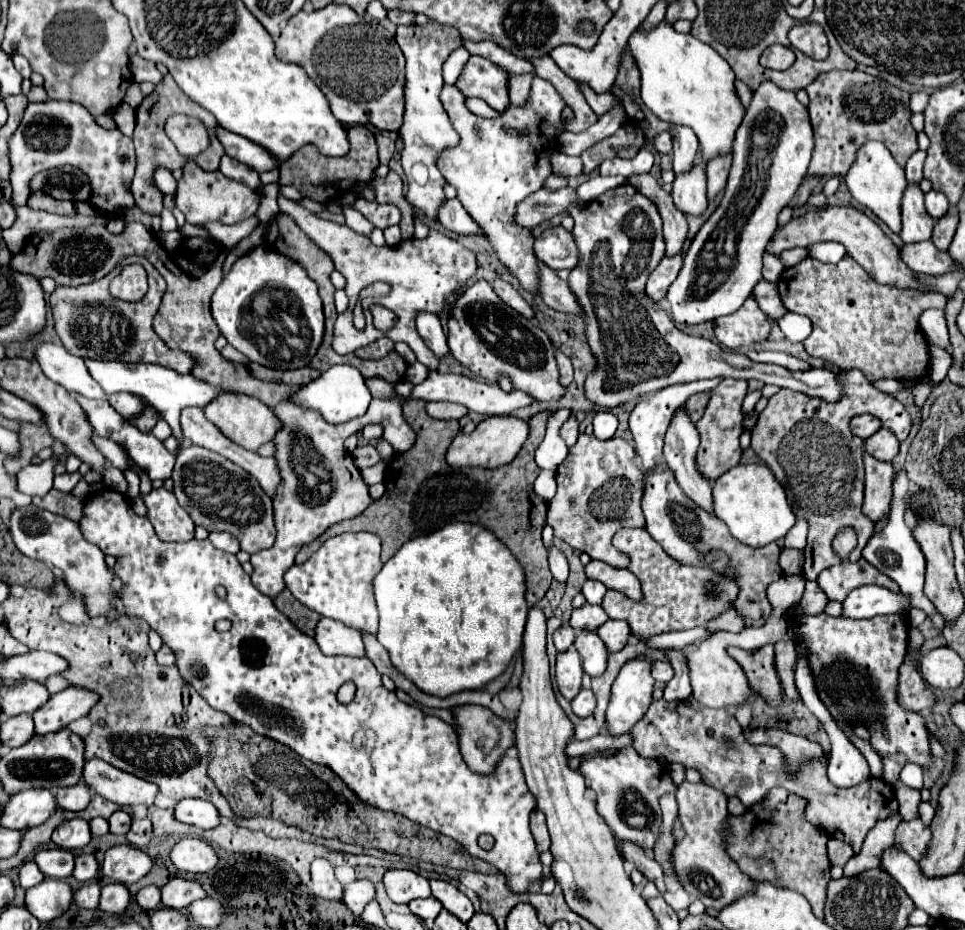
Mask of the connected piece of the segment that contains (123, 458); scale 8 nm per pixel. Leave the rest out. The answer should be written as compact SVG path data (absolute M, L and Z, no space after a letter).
M94 433L94 435L92 435L92 443L96 445L96 449L104 455L104 459L106 459L112 467L116 467L116 469L120 469L120 471L126 471L126 469L130 467L128 455L124 455L124 451L122 451L114 441L102 439L102 437L98 437L98 435Z

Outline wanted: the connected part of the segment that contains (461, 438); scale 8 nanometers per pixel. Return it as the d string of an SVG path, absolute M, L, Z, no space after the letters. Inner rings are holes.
M514 415L486 417L476 425L476 429L470 435L460 433L452 441L452 445L448 449L448 455L446 455L446 461L452 467L484 467L484 469L488 467L488 469L494 469L494 467L506 465L518 455L518 451L522 449L528 433L530 433L528 421L518 419Z

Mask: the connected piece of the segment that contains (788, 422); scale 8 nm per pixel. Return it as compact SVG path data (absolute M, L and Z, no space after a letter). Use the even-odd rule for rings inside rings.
M844 371L840 373L840 381L846 385L846 395L840 403L826 403L822 399L808 397L804 393L796 393L790 389L782 389L774 397L770 397L768 407L760 413L756 429L752 431L752 449L754 453L768 463L776 479L782 483L788 495L788 503L798 519L808 519L810 533L808 545L804 549L804 577L808 581L816 581L818 573L838 565L842 559L834 553L832 541L842 527L852 527L858 535L858 545L852 549L848 559L854 563L860 559L860 551L864 549L866 541L874 533L874 521L868 521L862 513L864 501L864 465L862 465L862 441L854 437L850 429L850 421L856 415L870 413L882 421L882 427L894 431L898 441L904 441L912 429L912 419L904 405L878 391L860 371ZM812 459L824 459L826 467L820 473L820 479L812 481L806 477L804 471L798 471L802 463L820 463ZM796 469L796 473L790 473Z

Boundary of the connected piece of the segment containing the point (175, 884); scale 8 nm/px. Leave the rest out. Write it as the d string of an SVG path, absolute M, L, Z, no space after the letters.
M182 877L170 879L160 889L160 893L162 893L162 905L170 907L170 909L178 909L178 911L188 907L192 901L206 897L206 891L202 889L202 885L198 881L182 879Z

